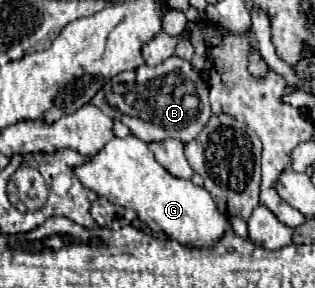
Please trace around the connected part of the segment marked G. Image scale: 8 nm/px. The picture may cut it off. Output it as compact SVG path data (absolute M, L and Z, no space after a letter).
M133 134L127 138L115 136L105 148L91 156L91 160L79 164L73 172L85 188L117 206L135 210L151 230L163 230L181 244L193 244L199 248L213 246L229 230L229 220L217 210L211 194L205 188L195 186L191 180L173 178L159 162L155 162L149 146Z

